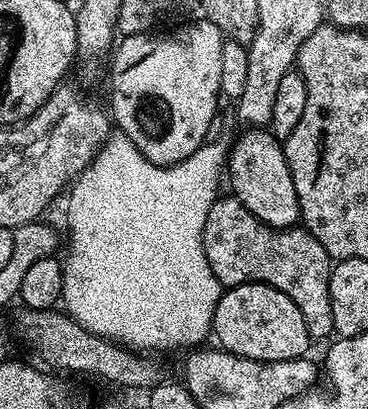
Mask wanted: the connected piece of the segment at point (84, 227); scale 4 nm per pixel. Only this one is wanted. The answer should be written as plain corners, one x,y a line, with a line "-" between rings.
116,131
109,136
104,147
92,159
92,163
73,182
71,189
67,192
67,195
69,194
68,227
72,230
72,245
68,249
68,259
63,260
64,297
62,307
75,323
82,325
82,329
86,329
103,339
110,339
113,343
118,343
121,347
127,347
137,353
158,353
154,351
164,351
167,347
192,349
203,344
200,342
212,335
212,318
214,317
214,309
220,300
222,288
210,269
210,261
206,261
204,226
206,225
206,217
218,198
219,178
223,178
229,150
229,142
224,139
217,143
205,143
198,150
195,150
190,157
184,158
183,161
174,166
164,167
156,166
144,157
125,134

